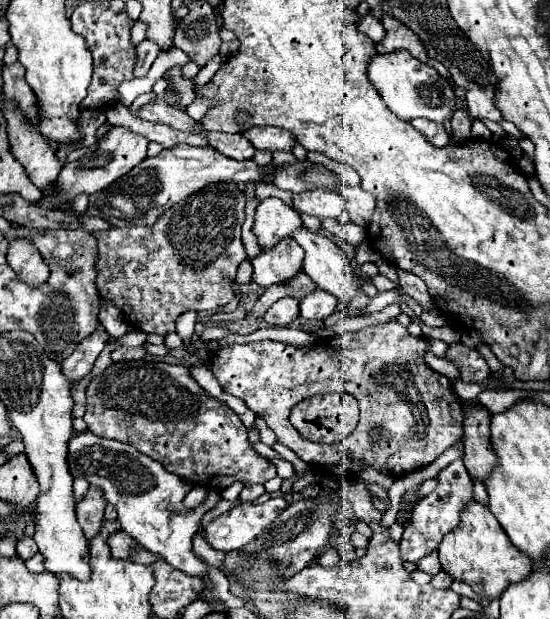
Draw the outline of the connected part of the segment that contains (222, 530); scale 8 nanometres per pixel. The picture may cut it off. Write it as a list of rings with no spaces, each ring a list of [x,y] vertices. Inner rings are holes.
[[[271,498],[265,504],[243,502],[229,512],[213,518],[201,532],[201,536],[215,550],[237,550],[253,540],[261,530],[277,518],[281,510],[287,508],[285,498]]]

